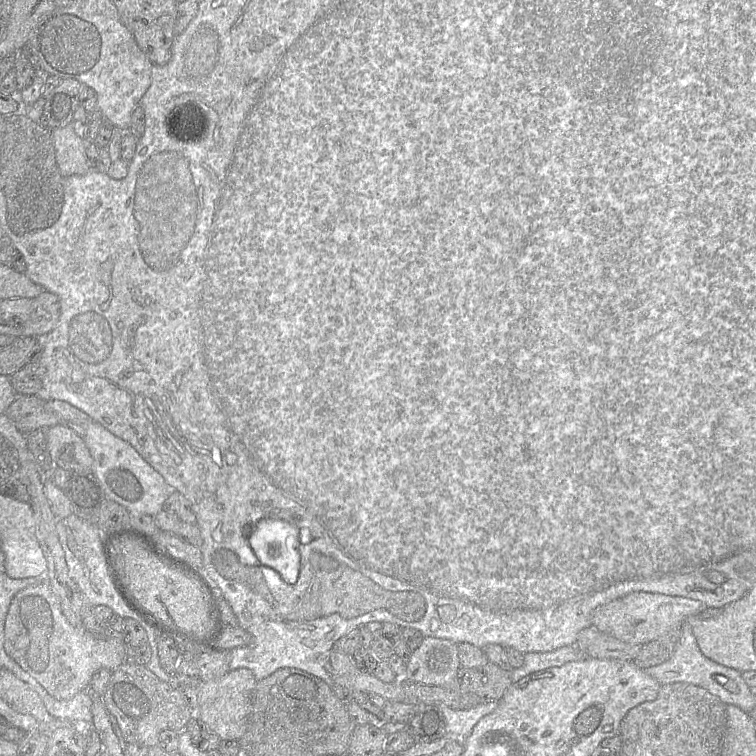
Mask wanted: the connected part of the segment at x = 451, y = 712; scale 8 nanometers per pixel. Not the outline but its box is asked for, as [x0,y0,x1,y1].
[437,701,498,740]

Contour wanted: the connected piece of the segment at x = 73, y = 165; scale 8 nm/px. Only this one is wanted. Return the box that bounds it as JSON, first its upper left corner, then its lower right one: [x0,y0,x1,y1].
[52,123,90,176]

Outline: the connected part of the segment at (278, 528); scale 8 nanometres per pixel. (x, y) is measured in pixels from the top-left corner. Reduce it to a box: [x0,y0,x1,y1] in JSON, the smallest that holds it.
[249,518,300,584]

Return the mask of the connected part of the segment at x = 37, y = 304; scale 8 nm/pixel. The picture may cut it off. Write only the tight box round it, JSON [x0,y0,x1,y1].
[22,291,61,338]

